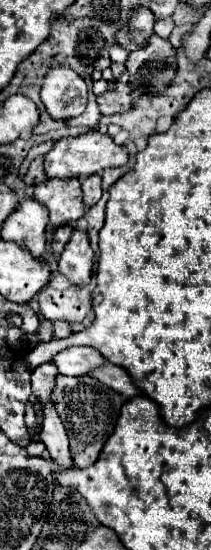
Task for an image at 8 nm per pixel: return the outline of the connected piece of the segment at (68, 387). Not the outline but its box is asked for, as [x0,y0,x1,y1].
[52,374,124,468]

